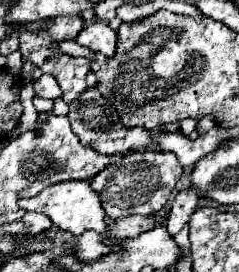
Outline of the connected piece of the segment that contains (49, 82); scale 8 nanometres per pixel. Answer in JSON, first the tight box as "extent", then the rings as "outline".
{"extent":[33,73,61,99],"outline":[[[47,73],[41,75],[39,79],[35,79],[33,87],[35,87],[35,93],[37,93],[39,97],[45,97],[45,99],[61,97],[61,89],[59,89],[59,85],[55,83],[55,77],[53,77],[53,75],[47,75]]]}

